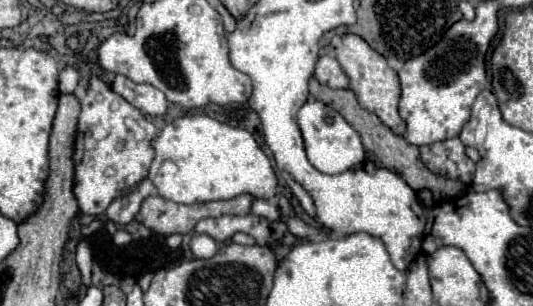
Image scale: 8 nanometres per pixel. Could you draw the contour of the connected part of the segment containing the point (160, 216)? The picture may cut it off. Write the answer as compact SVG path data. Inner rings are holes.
M242 194L234 200L220 200L220 202L204 202L204 204L190 204L190 206L184 206L184 204L176 204L176 202L170 202L170 200L164 200L160 196L148 196L136 216L136 220L140 220L140 224L144 224L146 228L150 228L152 232L158 232L158 234L188 234L194 230L196 222L202 220L202 218L220 218L224 214L236 214L236 216L246 216L250 214L250 208L252 208L252 196L248 194Z

